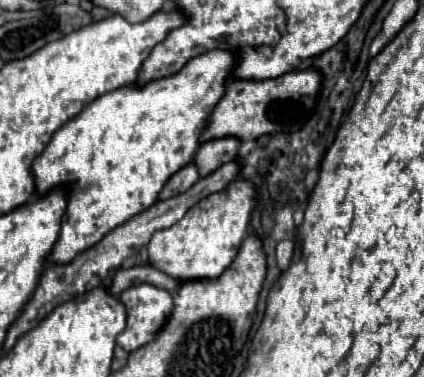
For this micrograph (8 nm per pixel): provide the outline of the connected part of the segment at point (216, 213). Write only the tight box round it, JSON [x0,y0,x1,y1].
[149,179,255,281]

